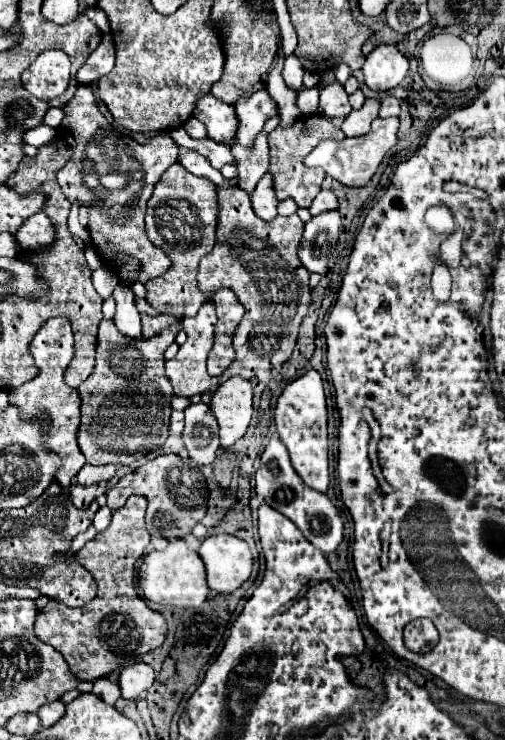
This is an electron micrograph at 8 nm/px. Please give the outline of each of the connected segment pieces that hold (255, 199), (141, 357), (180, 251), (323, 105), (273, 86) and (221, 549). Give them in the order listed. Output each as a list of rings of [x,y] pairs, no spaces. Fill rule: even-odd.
[[[266,172],[262,176],[262,180],[258,182],[258,186],[250,198],[252,198],[252,208],[254,208],[256,216],[260,216],[262,220],[270,222],[278,214],[276,212],[278,200],[276,200],[276,192],[272,188],[272,174],[270,172]]]
[[[112,320],[100,322],[94,372],[78,386],[82,396],[78,446],[88,464],[130,466],[166,442],[170,426],[170,398],[174,392],[164,372],[164,352],[180,330],[182,324],[176,322],[172,328],[160,332],[160,336],[130,340],[116,330]]]
[[[180,162],[172,164],[154,188],[152,198],[146,208],[146,234],[172,260],[172,268],[156,280],[148,280],[146,302],[158,308],[160,314],[170,314],[178,320],[184,316],[194,316],[198,306],[206,300],[196,288],[196,266],[204,254],[208,254],[216,244],[216,222],[218,222],[218,192],[216,186],[200,176],[188,174]]]
[[[328,82],[322,92],[320,92],[320,114],[324,116],[348,116],[350,114],[350,104],[348,104],[348,94],[340,82]]]
[[[278,60],[278,64],[270,70],[266,90],[278,102],[280,126],[288,126],[288,124],[292,124],[292,120],[298,120],[300,110],[296,108],[296,92],[284,84],[280,70],[282,70],[282,60]]]
[[[232,534],[204,538],[198,554],[206,564],[208,586],[214,592],[234,592],[252,574],[252,552],[244,540]]]

